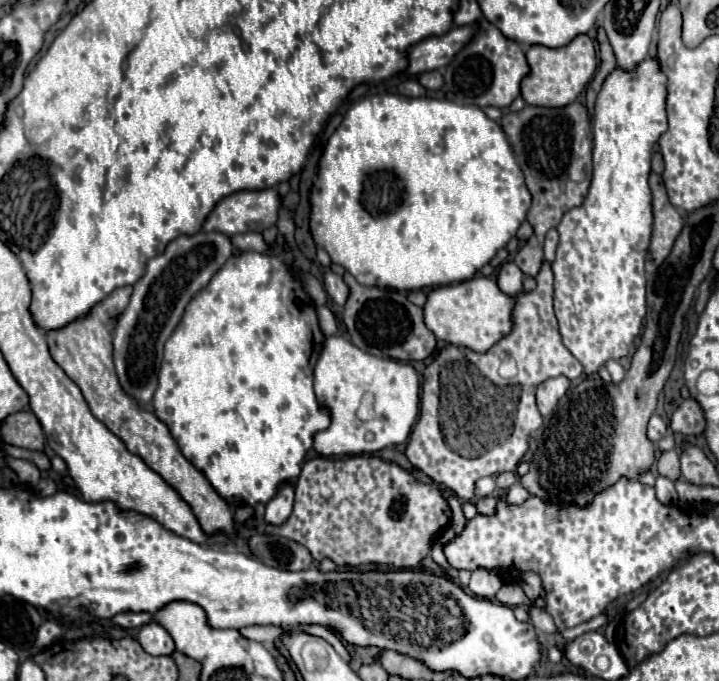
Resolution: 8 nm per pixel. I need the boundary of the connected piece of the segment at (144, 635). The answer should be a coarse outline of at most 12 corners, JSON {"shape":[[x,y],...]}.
{"shape":[[157,623],[143,625],[137,639],[149,655],[171,655],[175,643]]}

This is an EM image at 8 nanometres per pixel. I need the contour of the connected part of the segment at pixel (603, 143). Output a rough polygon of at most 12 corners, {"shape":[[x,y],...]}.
{"shape":[[655,57],[595,101],[593,179],[557,227],[555,315],[595,373],[645,307]]}

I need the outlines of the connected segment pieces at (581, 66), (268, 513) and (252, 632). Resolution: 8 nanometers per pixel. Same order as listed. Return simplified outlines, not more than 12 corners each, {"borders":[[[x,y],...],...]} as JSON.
{"borders":[[[587,35],[527,49],[529,105],[565,107],[597,69]],[[293,483],[267,501],[265,521],[281,525],[293,511]],[[273,625],[243,627],[247,639],[259,643],[275,643],[287,629]]]}

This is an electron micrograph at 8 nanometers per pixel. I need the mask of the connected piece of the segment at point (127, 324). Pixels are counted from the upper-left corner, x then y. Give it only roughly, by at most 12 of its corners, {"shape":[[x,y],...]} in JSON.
{"shape":[[177,237],[147,263],[113,331],[123,393],[157,389],[165,341],[233,253]]}

